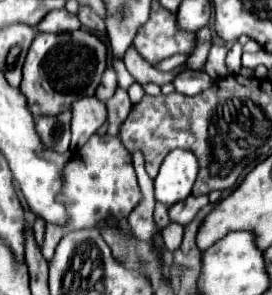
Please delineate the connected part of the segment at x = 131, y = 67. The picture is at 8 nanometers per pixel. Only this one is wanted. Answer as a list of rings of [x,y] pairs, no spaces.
[[[134,45],[124,53],[124,63],[126,63],[126,67],[128,67],[128,71],[132,73],[132,77],[138,81],[138,83],[146,83],[146,81],[154,81],[154,83],[158,83],[158,85],[164,85],[164,83],[170,83],[180,71],[184,71],[186,69],[186,63],[182,63],[180,67],[176,67],[174,71],[168,71],[168,73],[164,73],[164,71],[158,71],[158,69],[154,69],[136,49],[134,49]]]

